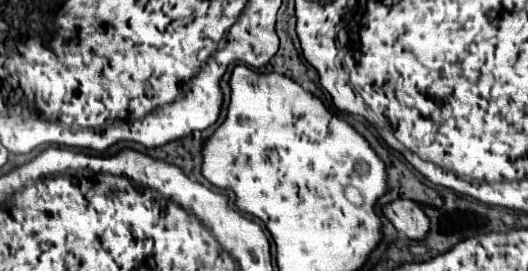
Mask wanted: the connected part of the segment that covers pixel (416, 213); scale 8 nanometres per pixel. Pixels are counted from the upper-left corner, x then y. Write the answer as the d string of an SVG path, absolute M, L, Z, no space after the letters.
M393 200L381 208L383 216L407 238L421 240L429 232L429 218L413 200Z

